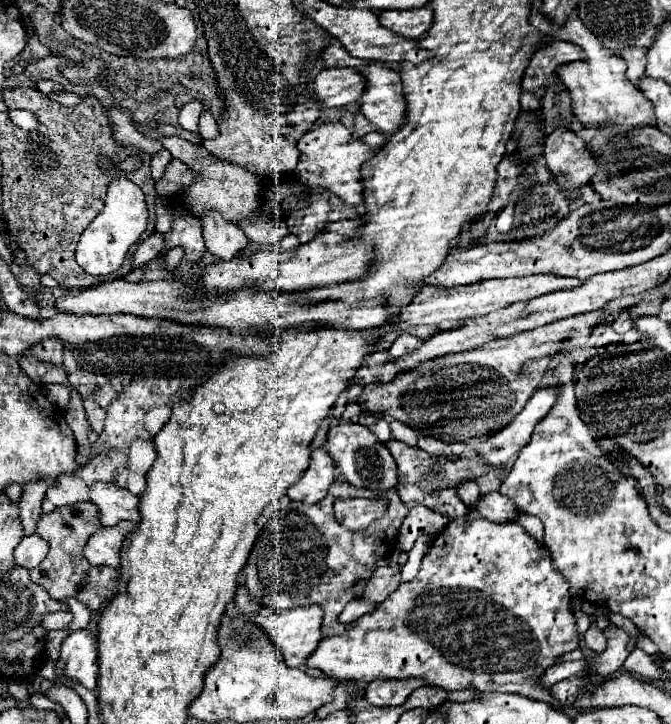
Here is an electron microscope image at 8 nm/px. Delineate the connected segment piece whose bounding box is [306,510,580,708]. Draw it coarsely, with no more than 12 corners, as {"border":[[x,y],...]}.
{"border":[[452,520],[306,666],[558,708],[568,582],[520,524]]}

